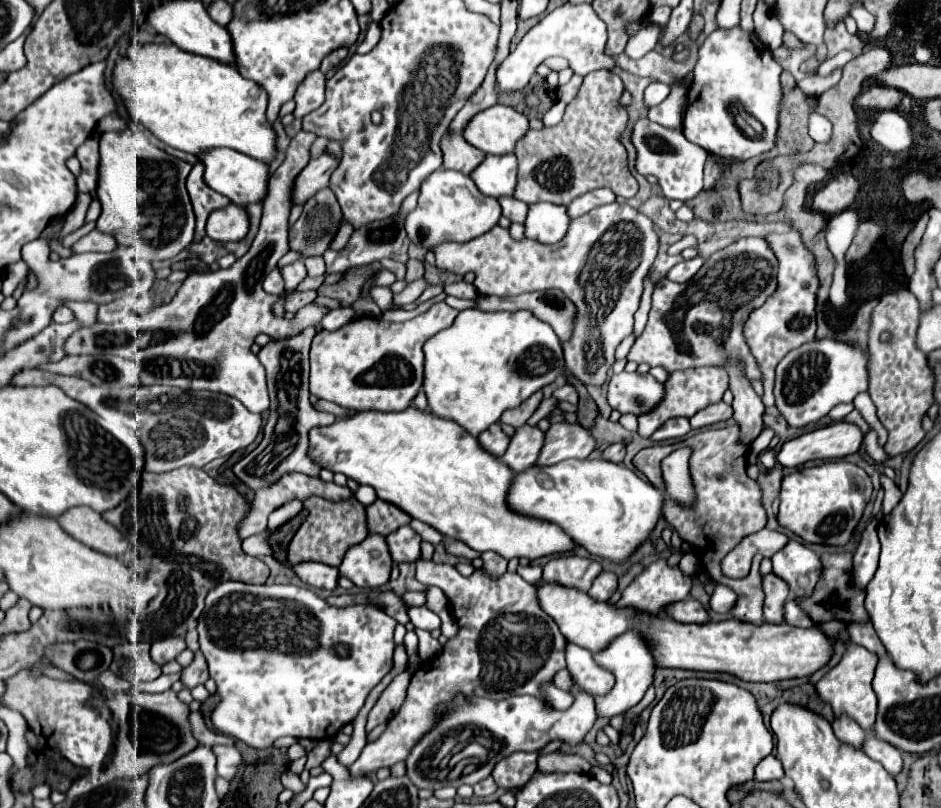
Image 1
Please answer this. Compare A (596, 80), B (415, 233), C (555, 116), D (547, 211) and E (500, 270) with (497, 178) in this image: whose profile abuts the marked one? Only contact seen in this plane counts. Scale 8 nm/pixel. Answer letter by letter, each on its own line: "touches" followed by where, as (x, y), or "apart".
A: touches (516, 173)
B: touches (479, 190)
C: apart
D: apart
E: apart

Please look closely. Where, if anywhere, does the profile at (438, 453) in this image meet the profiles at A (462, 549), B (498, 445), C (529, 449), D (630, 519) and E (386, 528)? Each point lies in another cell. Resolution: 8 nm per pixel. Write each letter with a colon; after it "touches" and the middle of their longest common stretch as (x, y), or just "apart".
A: touches (465, 543)
B: touches (485, 450)
C: touches (506, 466)
D: touches (534, 517)
E: touches (396, 506)

